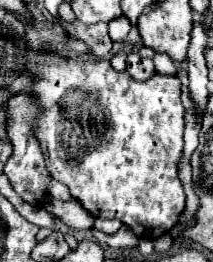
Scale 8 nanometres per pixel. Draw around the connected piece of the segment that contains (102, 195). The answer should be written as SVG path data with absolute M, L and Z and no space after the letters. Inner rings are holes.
M26 24L26 42L30 46L30 50L34 52L28 52L26 56L26 68L30 70L30 74L36 78L36 82L32 84L32 94L34 98L46 108L44 112L44 118L38 122L38 128L36 128L36 134L38 134L38 140L42 144L42 152L44 152L44 158L46 158L46 166L52 174L54 180L66 184L70 188L70 194L92 214L92 216L98 216L98 218L118 218L120 222L124 222L136 236L140 238L160 238L162 234L166 234L168 230L172 230L178 222L180 222L180 216L186 208L186 194L184 194L184 186L178 178L178 160L182 160L182 150L184 150L184 140L182 140L182 134L184 134L184 106L182 106L182 100L180 100L180 78L178 76L162 76L162 74L154 74L152 78L144 80L144 82L136 82L132 80L126 72L116 72L112 66L110 66L110 60L72 60L72 58L62 58L58 52L44 52L42 50L42 42L38 40L38 32Z

